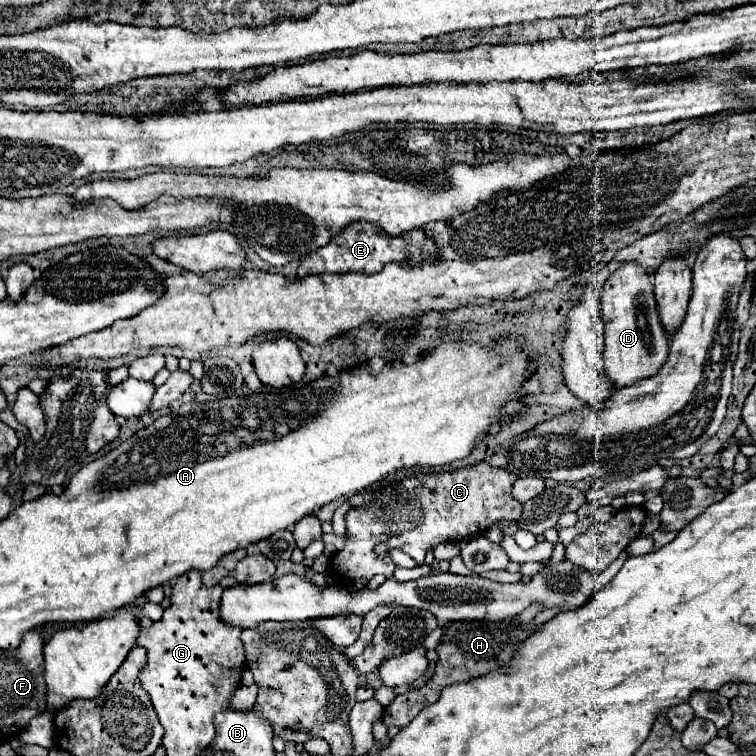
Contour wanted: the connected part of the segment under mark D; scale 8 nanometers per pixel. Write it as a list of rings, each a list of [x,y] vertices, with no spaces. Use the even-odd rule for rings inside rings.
[[[621,261],[603,285],[603,321],[605,321],[605,369],[617,389],[631,387],[657,375],[667,361],[669,337],[659,321],[653,279],[637,261]]]

